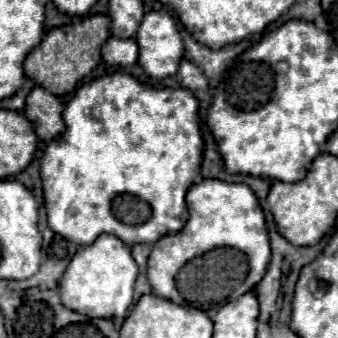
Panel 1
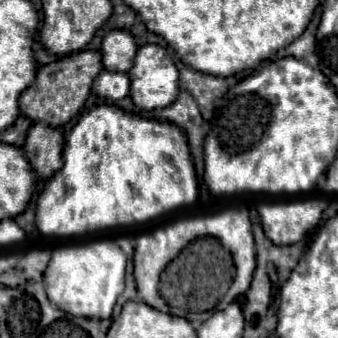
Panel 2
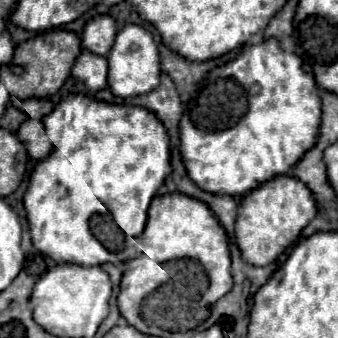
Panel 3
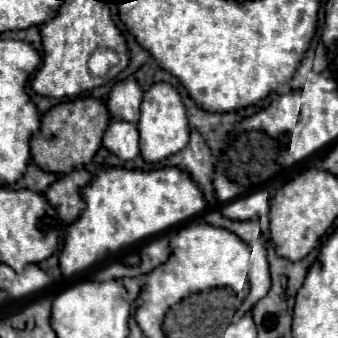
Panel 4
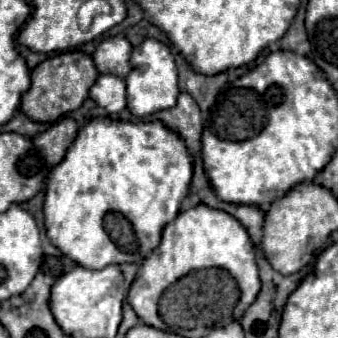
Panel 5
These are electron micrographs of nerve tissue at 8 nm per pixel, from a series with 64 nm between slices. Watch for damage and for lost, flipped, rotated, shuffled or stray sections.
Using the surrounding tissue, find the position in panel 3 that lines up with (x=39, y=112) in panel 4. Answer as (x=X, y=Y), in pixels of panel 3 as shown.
(x=11, y=47)

